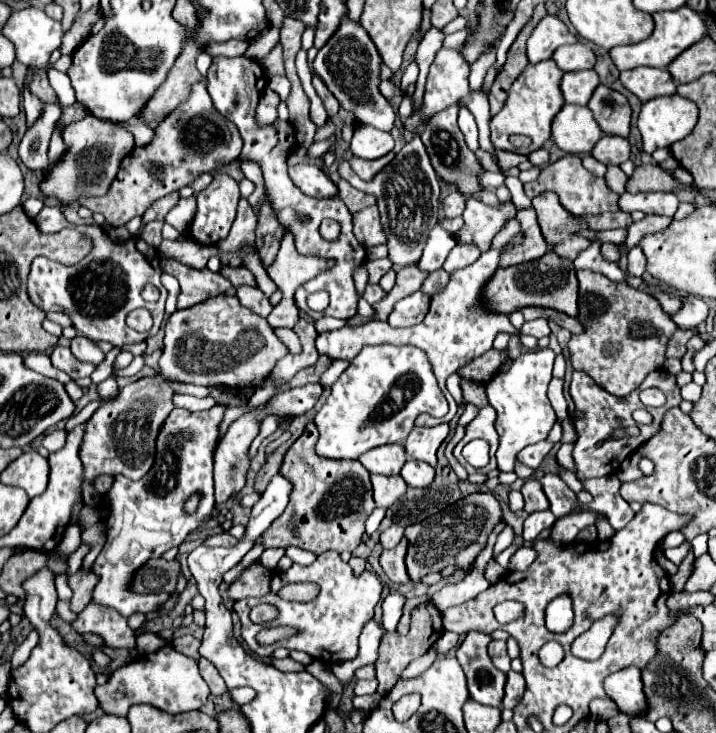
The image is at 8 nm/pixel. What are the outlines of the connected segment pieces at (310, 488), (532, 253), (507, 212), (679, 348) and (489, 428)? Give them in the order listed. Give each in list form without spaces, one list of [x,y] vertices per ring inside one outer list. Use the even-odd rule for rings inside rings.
[[[310,423],[300,439],[288,449],[282,469],[282,475],[294,483],[290,503],[286,511],[264,531],[258,543],[264,547],[300,547],[322,555],[324,551],[354,551],[362,543],[364,521],[374,511],[370,473],[360,461],[332,461],[320,459],[314,453],[316,445],[316,425]]]
[[[530,209],[526,211],[518,211],[516,219],[522,225],[522,235],[524,239],[520,243],[516,243],[510,249],[504,249],[500,253],[500,267],[508,267],[508,265],[518,265],[524,261],[532,261],[532,259],[540,259],[546,251],[548,251],[548,243],[544,241],[542,233],[540,233],[540,225],[536,221],[536,213]]]
[[[468,199],[464,209],[464,225],[454,235],[458,243],[476,243],[480,251],[488,251],[492,237],[512,219],[512,203],[488,207],[476,199]]]
[[[676,331],[666,347],[666,357],[682,357],[686,353],[686,343],[688,343],[690,335],[686,331]]]
[[[488,405],[488,407],[482,407],[478,417],[466,427],[466,435],[464,439],[460,441],[454,448],[453,454],[455,458],[462,463],[462,467],[468,471],[468,473],[490,473],[492,469],[496,469],[496,449],[498,449],[498,433],[494,429],[494,421],[496,421],[496,411]],[[472,439],[486,439],[490,443],[490,463],[482,469],[476,469],[472,465],[468,465],[468,461],[461,456],[461,451],[464,449],[466,443],[470,443]]]

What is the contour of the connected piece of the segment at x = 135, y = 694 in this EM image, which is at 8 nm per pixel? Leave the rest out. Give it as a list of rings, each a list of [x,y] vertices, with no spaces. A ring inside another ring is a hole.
[[[166,645],[156,653],[144,655],[116,669],[106,685],[96,687],[96,697],[104,713],[118,715],[118,717],[126,717],[128,709],[136,703],[148,703],[160,711],[176,715],[184,711],[200,709],[206,703],[208,695],[210,695],[210,689],[204,683],[202,675],[198,673],[196,659],[190,659],[178,653],[172,645]]]

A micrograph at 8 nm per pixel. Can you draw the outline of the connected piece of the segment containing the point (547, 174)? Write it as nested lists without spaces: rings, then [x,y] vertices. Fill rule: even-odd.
[[[564,155],[562,159],[554,161],[554,163],[548,163],[546,167],[542,167],[540,171],[540,177],[532,183],[524,183],[524,193],[532,199],[536,195],[540,195],[542,191],[554,191],[558,197],[560,197],[560,203],[572,213],[572,215],[600,215],[600,213],[606,213],[606,211],[620,211],[618,207],[618,199],[620,195],[614,193],[604,177],[596,177],[592,175],[590,171],[586,171],[582,167],[582,161],[578,155]]]

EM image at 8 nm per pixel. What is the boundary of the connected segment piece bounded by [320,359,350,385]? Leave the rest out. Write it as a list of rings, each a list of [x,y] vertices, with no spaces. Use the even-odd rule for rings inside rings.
[[[336,359],[328,369],[326,369],[326,373],[322,375],[322,385],[332,385],[346,369],[348,369],[348,365],[350,365],[350,361],[344,361],[344,359]]]

